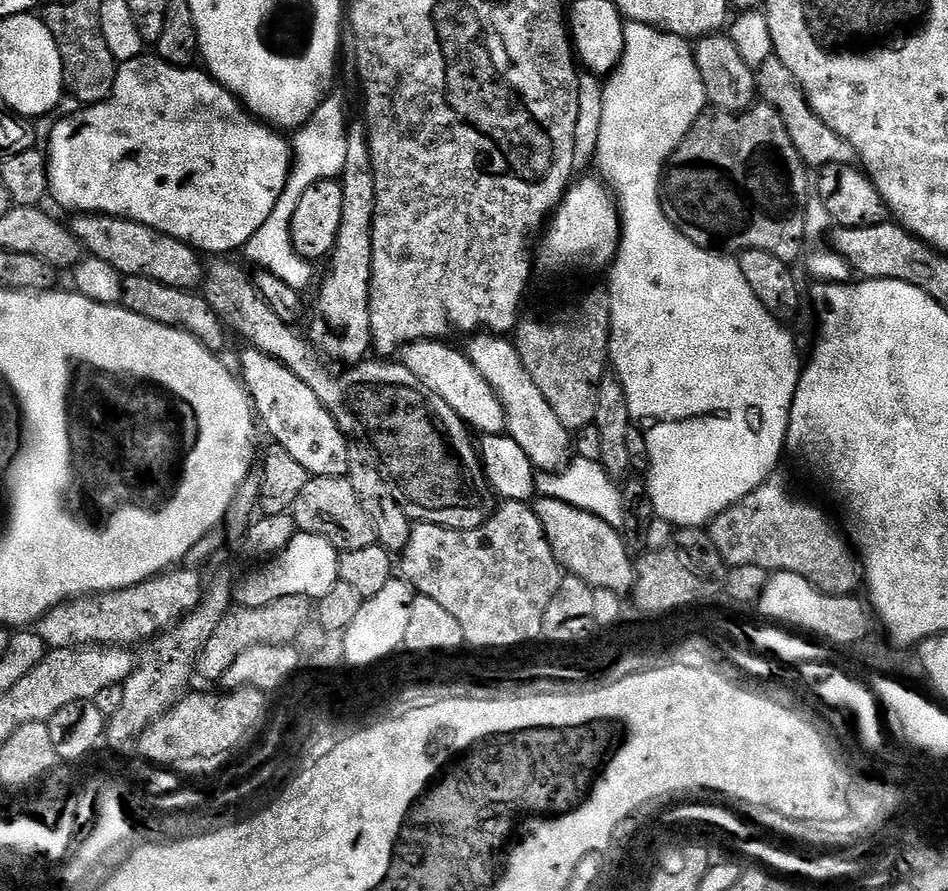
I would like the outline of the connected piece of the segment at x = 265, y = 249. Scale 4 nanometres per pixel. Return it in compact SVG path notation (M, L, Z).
M336 95L325 96L311 118L300 128L295 129L293 136L296 137L291 137L290 140L292 167L288 170L282 194L278 202L274 202L274 210L270 210L270 218L262 222L258 234L254 234L254 238L250 238L250 242L242 249L242 255L250 263L257 264L257 269L269 272L300 293L312 284L313 265L294 250L294 244L290 238L290 222L294 222L294 209L298 207L302 194L306 194L306 190L310 190L314 182L339 180L342 166L346 166L346 138L350 117L344 109L343 98Z

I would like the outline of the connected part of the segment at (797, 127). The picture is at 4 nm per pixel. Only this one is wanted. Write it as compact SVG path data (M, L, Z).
M773 54L770 58L766 58L766 62L762 62L759 68L755 69L755 73L759 99L770 105L775 112L780 113L782 122L786 126L798 154L804 159L805 165L819 170L825 164L853 163L852 147L842 138L838 138L838 134L834 134L834 130L830 130L830 126L826 126L826 122L822 122L822 118L818 118L818 114L814 114L814 110L808 105L808 99L804 96L804 91L801 90L794 76L790 74L790 70L786 70L786 66L780 59Z

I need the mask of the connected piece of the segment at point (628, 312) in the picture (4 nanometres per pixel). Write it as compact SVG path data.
M625 23L624 53L620 59L620 65L603 81L603 90L601 130L598 131L594 164L595 167L600 167L599 175L614 193L614 199L620 209L620 249L616 251L616 258L610 265L612 281L609 282L608 288L606 287L612 315L612 329L608 343L610 368L626 394L626 406L630 410L633 425L639 428L646 438L648 451L646 485L655 515L661 520L670 522L677 529L703 529L711 525L715 516L722 514L742 498L746 498L746 494L762 486L764 481L777 471L776 463L779 462L780 455L785 455L786 452L788 419L796 387L800 381L802 356L800 360L791 334L776 321L779 319L769 312L766 306L762 306L762 302L758 302L754 290L750 290L750 282L742 278L739 263L727 255L694 246L694 242L686 239L669 222L660 205L660 185L666 162L671 160L674 150L686 138L696 119L704 115L708 104L708 95L702 86L702 74L698 74L693 45L685 37L675 36L669 32L659 32L656 28L645 24Z

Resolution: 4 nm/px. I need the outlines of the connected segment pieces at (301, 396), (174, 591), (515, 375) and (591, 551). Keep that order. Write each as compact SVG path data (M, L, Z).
M248 346L240 356L238 376L242 381L259 423L273 437L275 444L282 446L294 462L300 463L309 477L347 476L350 466L350 440L334 422L334 418L318 402L318 394L293 374L286 365L262 350Z
M188 567L172 570L167 574L149 576L140 584L123 588L117 592L97 592L95 596L82 596L75 600L65 600L54 606L41 620L37 620L34 630L49 649L75 648L77 646L133 646L147 642L172 627L181 616L188 615L196 608L203 596L205 585L200 584L200 572Z
M491 334L469 340L472 341L466 347L466 355L502 402L507 435L512 436L514 442L522 446L522 450L526 450L526 458L530 458L533 468L541 472L563 468L574 452L573 433L562 426L562 422L558 422L554 410L550 410L550 402L542 398L542 390L538 390L530 374L526 374L526 366L522 366L522 358L515 343L511 339Z
M537 497L533 503L535 516L542 522L547 541L550 542L555 560L565 573L579 577L592 588L612 591L619 596L631 593L630 573L634 562L628 554L628 544L619 529L600 517L577 509L556 498Z

